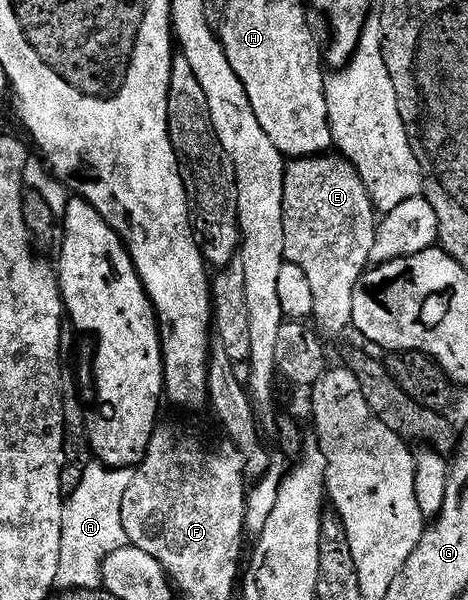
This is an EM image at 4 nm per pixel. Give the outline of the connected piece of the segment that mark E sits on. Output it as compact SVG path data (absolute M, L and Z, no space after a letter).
M327 152L315 154L312 158L287 161L284 176L284 252L287 262L304 268L304 274L312 284L312 318L323 331L342 334L351 329L352 296L358 281L371 265L369 257L378 223L368 188L348 159Z

